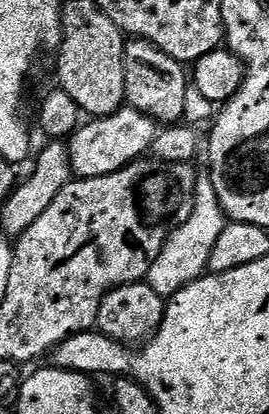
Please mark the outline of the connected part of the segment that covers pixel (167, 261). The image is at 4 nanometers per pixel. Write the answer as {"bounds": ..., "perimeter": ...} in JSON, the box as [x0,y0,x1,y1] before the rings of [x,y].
{"bounds":[147,180,227,299],"perimeter":[[[202,180],[197,187],[197,207],[191,219],[187,219],[187,223],[183,223],[178,229],[170,232],[167,243],[161,248],[161,253],[155,259],[155,263],[149,265],[147,283],[161,298],[168,299],[191,282],[206,276],[211,251],[215,251],[215,243],[223,235],[226,224],[227,218],[215,195],[215,187],[209,180]]]}

